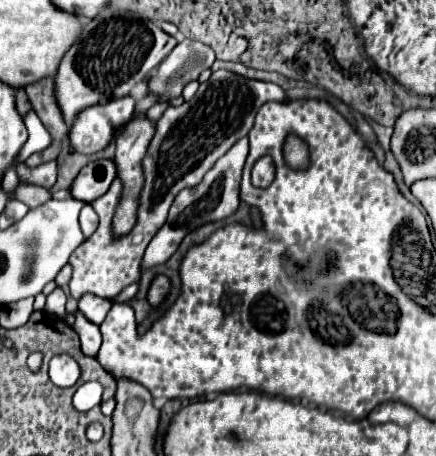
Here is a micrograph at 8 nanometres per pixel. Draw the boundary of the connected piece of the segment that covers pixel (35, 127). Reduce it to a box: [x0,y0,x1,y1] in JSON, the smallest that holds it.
[21,110,49,160]

